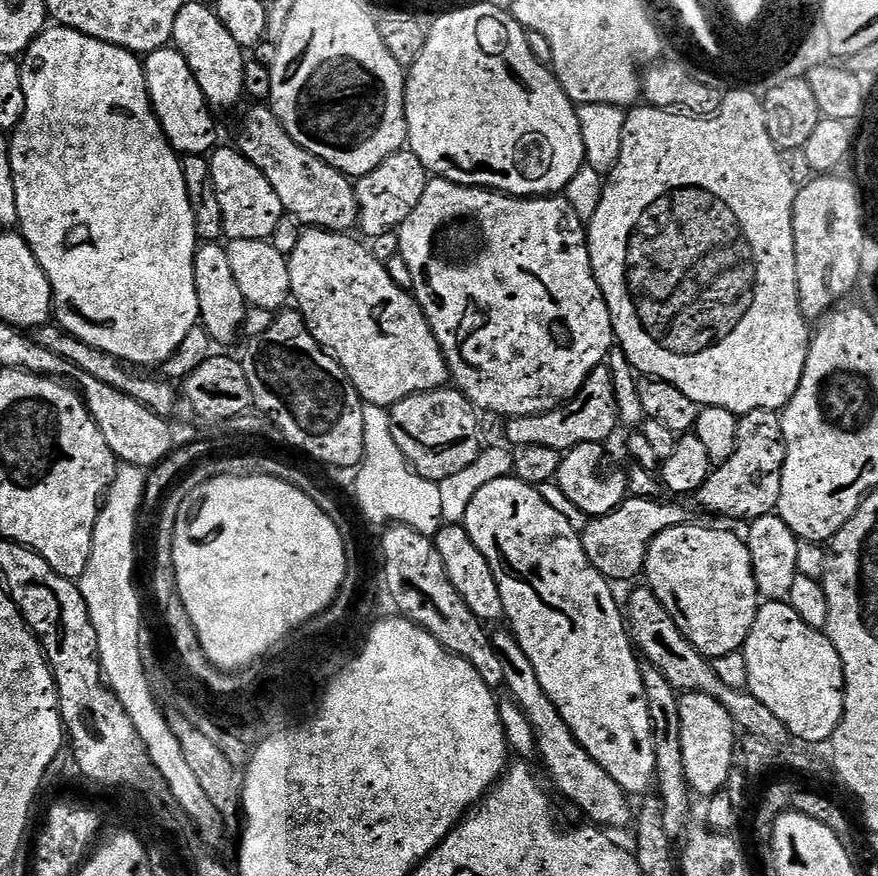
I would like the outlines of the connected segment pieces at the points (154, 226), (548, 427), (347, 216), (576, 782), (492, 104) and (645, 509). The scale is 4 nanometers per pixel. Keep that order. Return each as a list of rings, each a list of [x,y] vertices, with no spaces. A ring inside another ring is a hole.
[[[48,26],[24,51],[19,66],[22,70],[22,94],[26,94],[26,114],[10,136],[10,166],[14,170],[14,190],[18,190],[18,232],[30,246],[38,266],[42,266],[59,311],[61,308],[68,315],[59,317],[58,323],[70,334],[74,334],[74,338],[106,354],[114,354],[128,364],[163,366],[172,357],[174,350],[182,346],[186,334],[197,327],[200,318],[198,290],[194,286],[194,258],[198,239],[190,198],[187,196],[186,179],[183,178],[181,157],[164,137],[162,126],[152,108],[141,57],[110,42],[90,38],[73,28]]]
[[[607,363],[598,365],[586,378],[584,387],[570,400],[551,408],[548,412],[533,416],[513,416],[507,421],[509,445],[516,448],[526,446],[550,446],[550,450],[568,453],[580,444],[604,444],[618,427],[620,419],[614,388]]]
[[[252,106],[240,124],[238,151],[262,170],[266,182],[274,186],[274,194],[282,198],[287,215],[308,228],[324,228],[327,232],[351,233],[360,219],[353,181],[334,166],[322,162],[310,150],[302,150],[272,113],[271,107]]]
[[[511,631],[491,633],[492,645],[498,654],[498,658],[502,658],[504,663],[504,684],[511,697],[520,704],[521,710],[528,716],[528,720],[533,726],[536,734],[536,750],[538,760],[548,767],[548,772],[552,775],[552,780],[556,783],[556,788],[573,804],[576,808],[581,808],[586,815],[589,816],[591,823],[596,826],[603,826],[605,829],[624,828],[633,823],[634,820],[634,804],[632,806],[629,793],[622,790],[622,786],[618,786],[618,782],[614,782],[614,778],[610,778],[610,774],[606,772],[602,765],[594,760],[578,742],[578,738],[574,736],[570,730],[570,726],[566,724],[562,718],[562,714],[558,710],[558,706],[554,704],[552,699],[546,694],[546,690],[542,688],[542,682],[538,682],[538,673],[534,670],[533,663],[530,658],[526,658],[526,650],[522,650],[522,646],[516,641]]]
[[[472,4],[469,8],[460,8],[445,16],[437,15],[433,19],[430,38],[426,38],[422,54],[418,54],[412,67],[407,69],[404,86],[404,117],[408,127],[406,144],[411,152],[418,154],[422,166],[426,166],[433,177],[471,188],[490,188],[508,196],[555,196],[565,191],[571,179],[586,164],[577,105],[564,93],[551,67],[532,53],[528,39],[529,33],[512,17],[511,11],[504,9],[503,12],[496,4]]]
[[[629,495],[615,511],[608,512],[604,516],[593,517],[586,530],[581,533],[583,549],[586,550],[591,564],[610,582],[632,580],[636,575],[639,577],[643,573],[644,563],[646,562],[648,551],[654,542],[654,538],[658,538],[658,534],[662,534],[662,530],[670,530],[674,526],[682,526],[693,519],[691,510],[684,505],[687,503],[677,502],[672,498],[668,498],[665,504],[662,501],[663,499],[650,496]]]

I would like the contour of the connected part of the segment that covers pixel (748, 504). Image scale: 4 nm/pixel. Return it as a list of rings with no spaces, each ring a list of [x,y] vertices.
[[[750,410],[750,414],[739,417],[738,446],[726,462],[713,467],[712,473],[700,487],[698,499],[708,512],[717,512],[720,516],[733,516],[736,520],[751,522],[759,516],[770,516],[776,512],[778,498],[782,494],[782,466],[784,465],[784,435],[780,425],[781,413],[770,410]]]

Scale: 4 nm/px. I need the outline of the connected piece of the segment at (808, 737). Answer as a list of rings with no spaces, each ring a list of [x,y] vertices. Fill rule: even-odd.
[[[783,600],[761,603],[754,626],[742,649],[746,658],[747,691],[753,692],[784,724],[785,733],[797,740],[823,745],[831,741],[844,716],[844,667],[838,650],[821,629],[806,626],[802,618]]]

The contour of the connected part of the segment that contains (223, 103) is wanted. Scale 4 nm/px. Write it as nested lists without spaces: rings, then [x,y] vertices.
[[[186,2],[178,10],[178,19],[174,21],[172,44],[186,58],[202,94],[213,109],[232,108],[245,95],[243,70],[246,63],[245,49],[234,42],[234,37],[218,18],[215,7]]]

